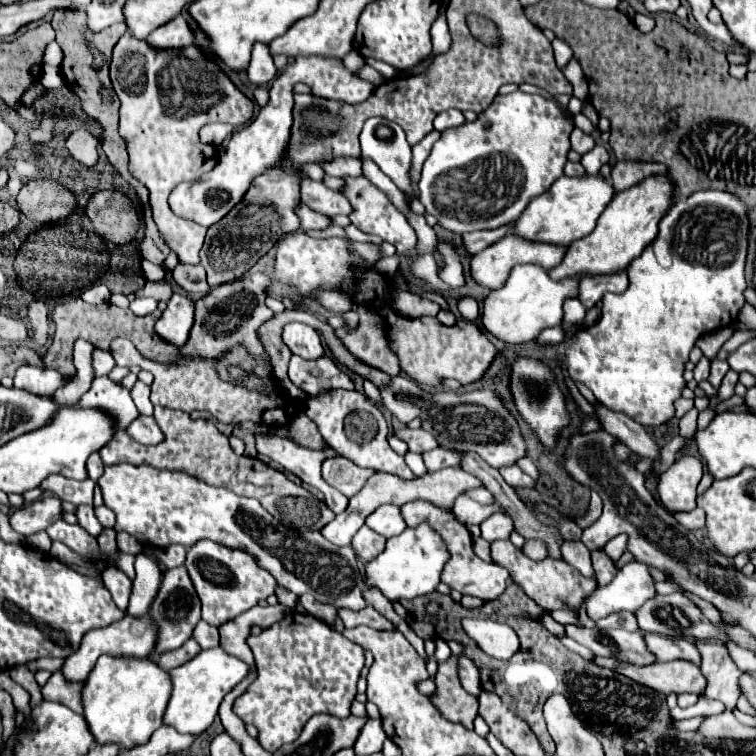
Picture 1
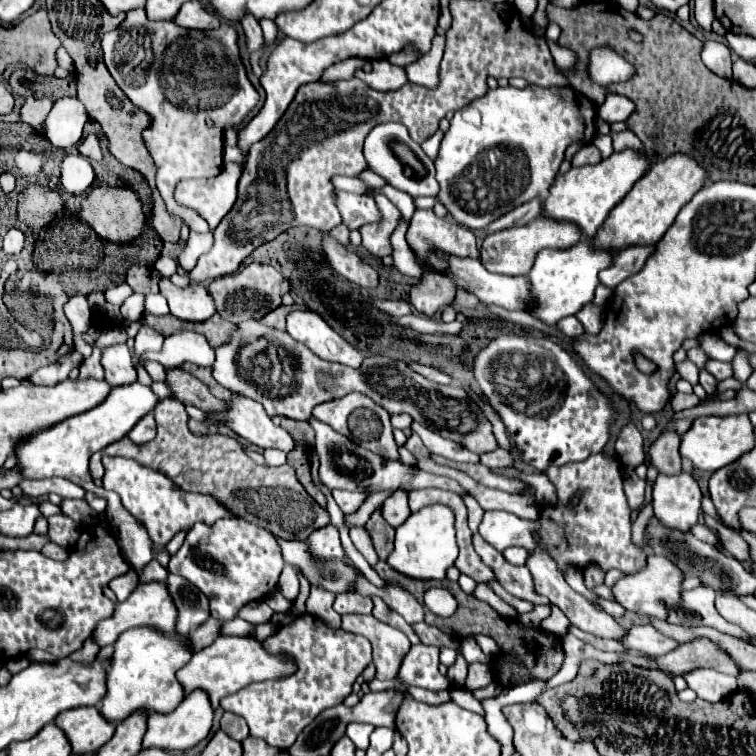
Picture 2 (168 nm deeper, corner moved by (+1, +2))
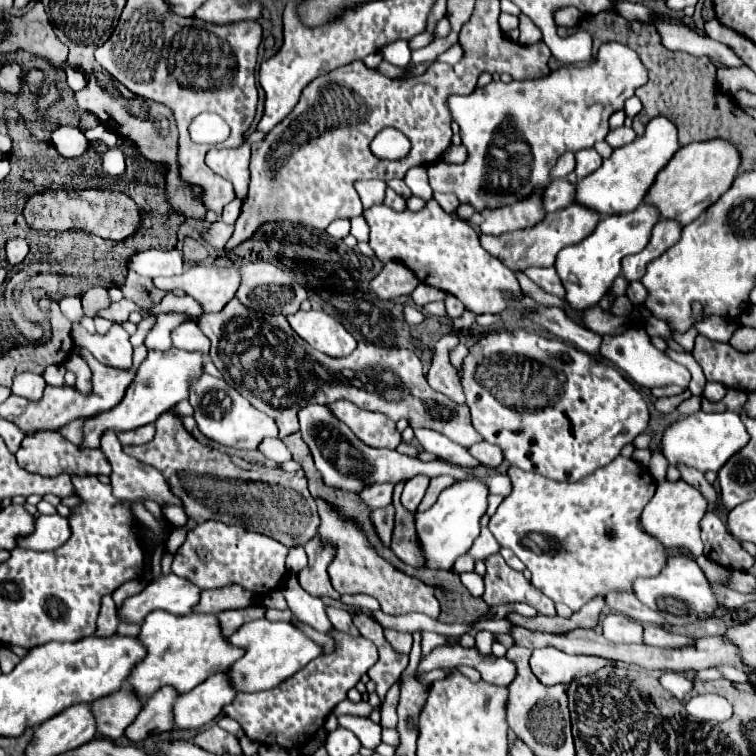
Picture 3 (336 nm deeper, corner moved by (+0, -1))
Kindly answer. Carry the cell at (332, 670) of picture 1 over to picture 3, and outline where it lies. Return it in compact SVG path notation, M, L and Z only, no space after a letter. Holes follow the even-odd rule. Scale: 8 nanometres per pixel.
M335 631L333 641L335 649L329 655L323 653L309 661L301 673L293 675L287 683L281 683L281 687L257 693L239 693L229 705L223 707L223 713L227 711L231 719L239 721L245 735L257 743L277 743L285 749L299 749L323 727L333 707L347 697L347 691L355 687L377 661L377 647L365 637Z

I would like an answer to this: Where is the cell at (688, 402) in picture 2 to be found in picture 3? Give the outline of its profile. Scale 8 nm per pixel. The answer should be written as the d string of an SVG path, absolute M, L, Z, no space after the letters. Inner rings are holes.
M685 391L685 393L675 395L675 397L661 397L661 399L655 401L655 407L657 407L657 411L661 411L661 413L673 413L673 411L679 407L679 403L685 401L689 395L691 395L691 393Z

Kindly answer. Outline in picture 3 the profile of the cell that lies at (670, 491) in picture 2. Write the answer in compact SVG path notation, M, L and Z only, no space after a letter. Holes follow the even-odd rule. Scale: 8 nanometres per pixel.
M681 479L675 483L661 481L657 483L655 495L645 505L641 513L641 523L647 529L649 535L659 539L665 547L687 547L695 557L703 555L703 543L701 543L701 519L707 513L707 499L695 489L683 483Z

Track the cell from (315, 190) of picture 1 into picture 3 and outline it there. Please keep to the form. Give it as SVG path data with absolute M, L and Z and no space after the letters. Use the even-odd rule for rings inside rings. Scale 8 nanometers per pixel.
M435 199L427 201L427 205L417 213L397 213L385 205L373 205L363 211L363 217L371 229L369 245L379 261L387 263L399 259L399 263L407 265L419 281L449 291L475 315L505 311L509 303L503 297L503 291L521 293L515 273L481 247L475 229L457 215L447 213Z

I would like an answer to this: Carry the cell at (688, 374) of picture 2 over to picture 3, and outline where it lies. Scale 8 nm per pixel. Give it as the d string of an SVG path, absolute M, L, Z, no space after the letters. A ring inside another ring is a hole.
M635 325L631 329L627 329L625 333L621 335L603 335L603 341L601 341L601 347L599 347L599 355L609 359L615 367L619 367L633 383L641 385L641 387L647 387L647 389L653 389L653 387L667 387L667 385L681 385L681 387L687 387L689 385L689 371L675 363L673 359L669 359L665 353L657 351L645 331L643 325Z

